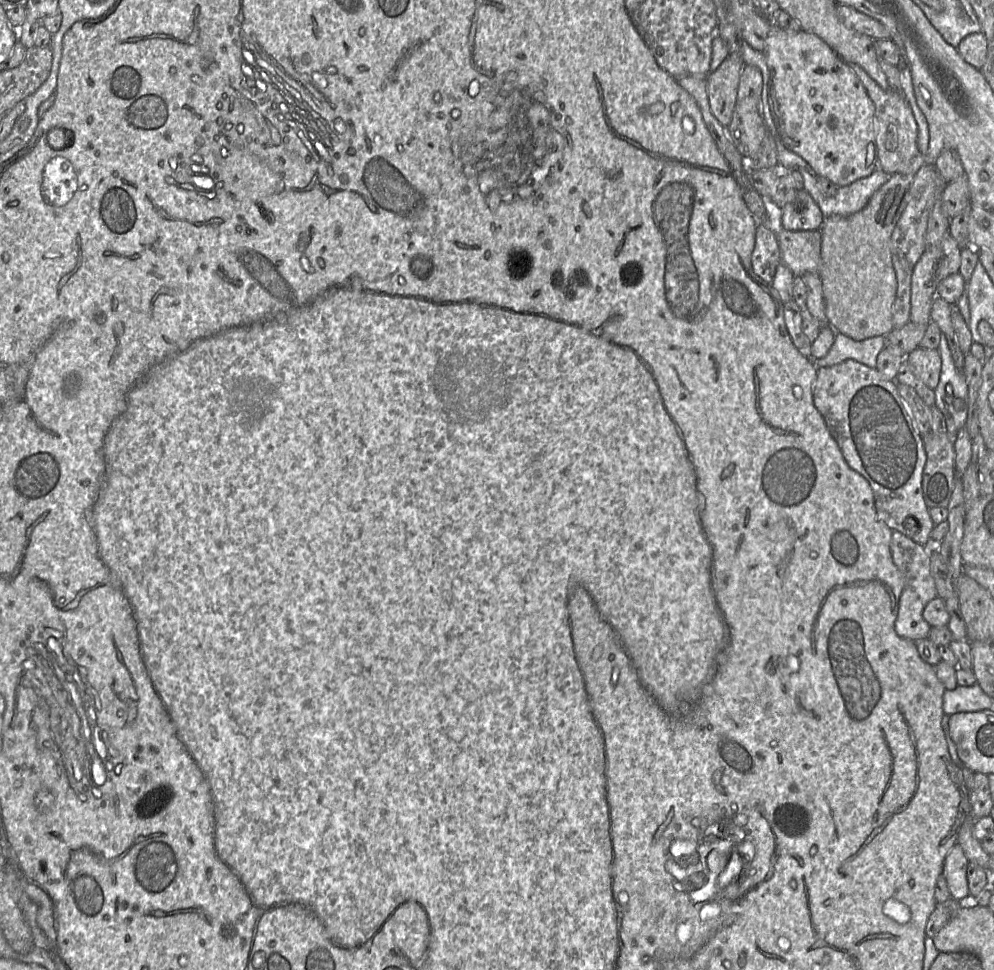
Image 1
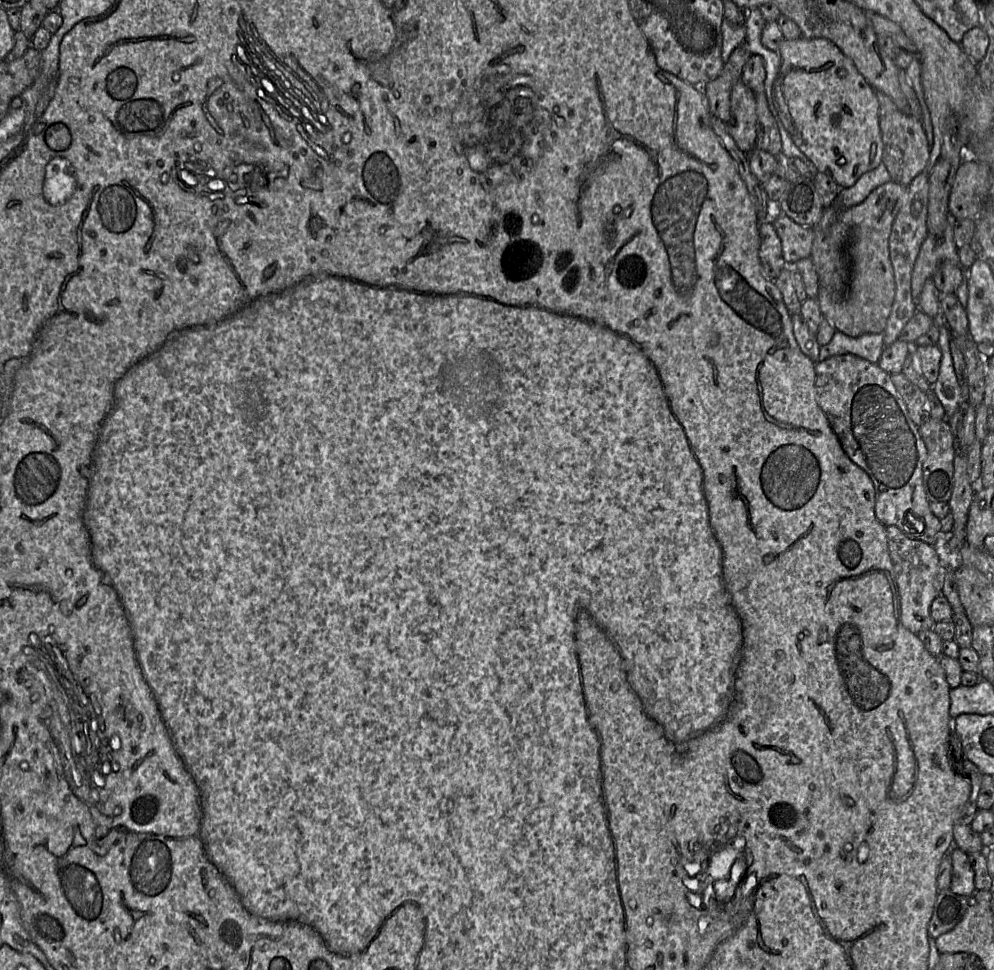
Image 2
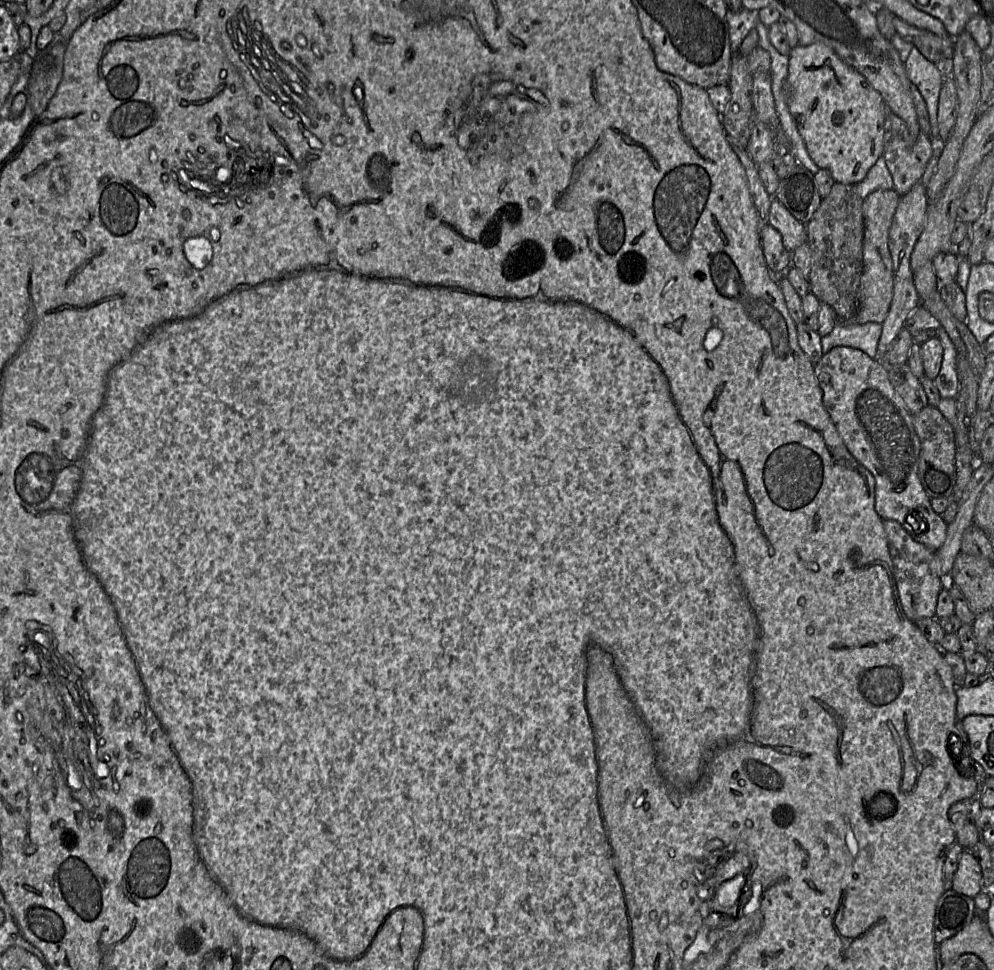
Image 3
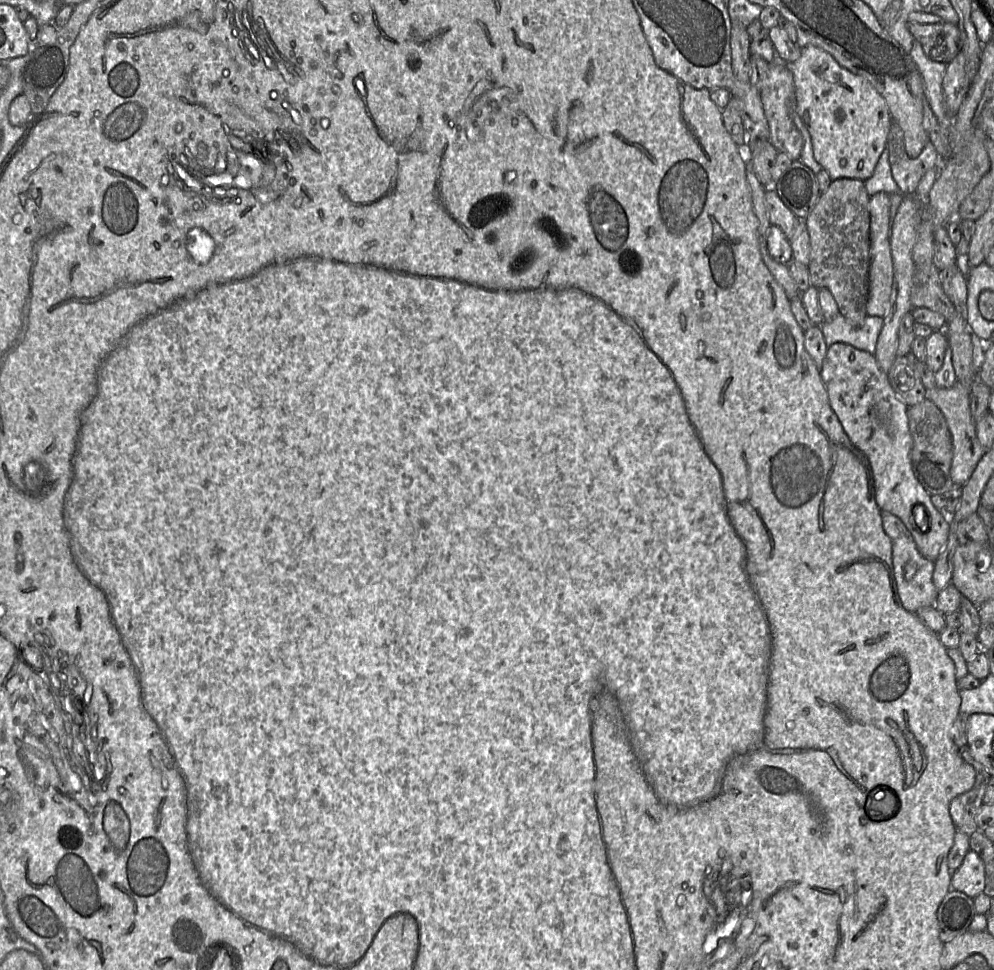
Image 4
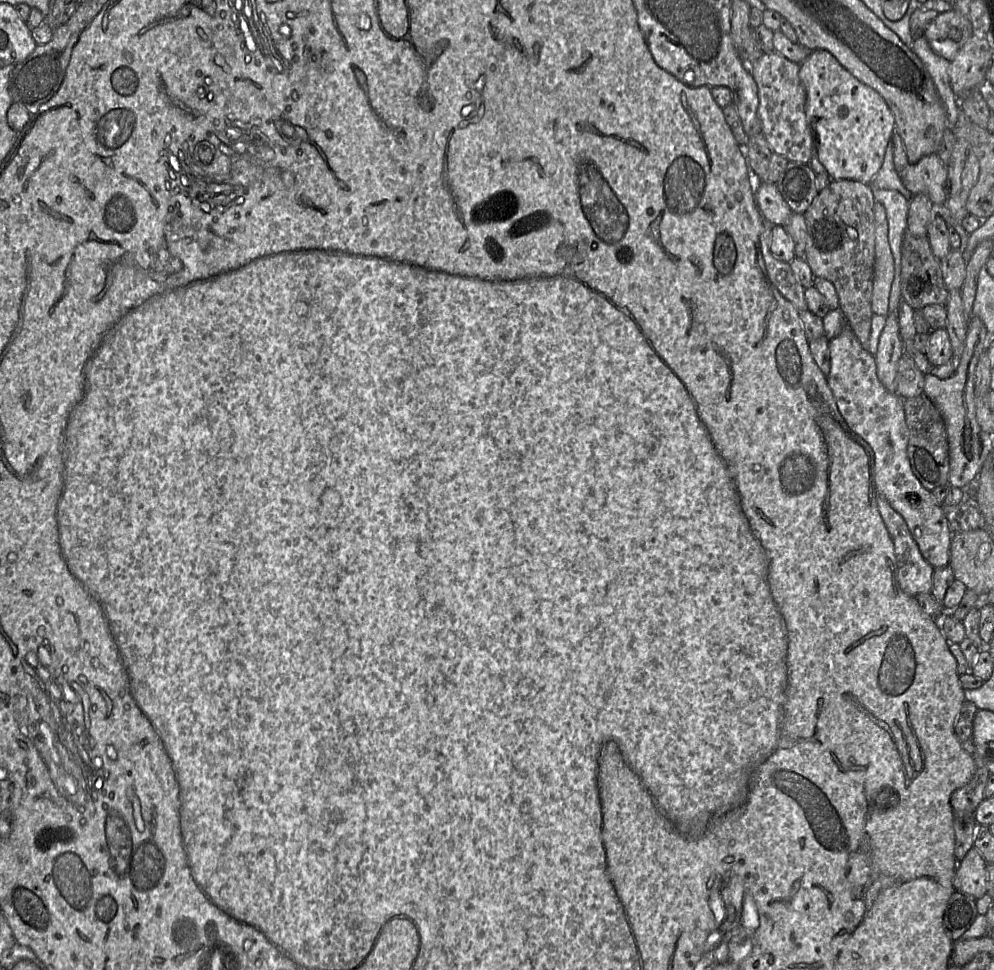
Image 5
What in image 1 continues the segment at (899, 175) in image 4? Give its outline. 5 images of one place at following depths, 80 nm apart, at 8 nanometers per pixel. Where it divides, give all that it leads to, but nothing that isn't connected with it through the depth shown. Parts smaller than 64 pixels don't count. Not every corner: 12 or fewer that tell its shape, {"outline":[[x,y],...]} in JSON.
{"outline":[[848,64],[875,106],[880,168],[913,177],[927,162],[898,91]]}

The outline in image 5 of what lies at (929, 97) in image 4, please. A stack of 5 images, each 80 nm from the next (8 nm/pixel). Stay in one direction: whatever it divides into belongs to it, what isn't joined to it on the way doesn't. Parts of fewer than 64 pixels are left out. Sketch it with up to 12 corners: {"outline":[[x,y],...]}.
{"outline":[[924,36],[911,50],[929,72],[944,106],[948,127],[959,119],[960,99],[950,84],[950,61]]}

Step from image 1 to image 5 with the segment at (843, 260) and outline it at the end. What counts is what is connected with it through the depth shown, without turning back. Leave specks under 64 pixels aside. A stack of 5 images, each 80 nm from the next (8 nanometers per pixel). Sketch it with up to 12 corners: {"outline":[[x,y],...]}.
{"outline":[[875,201],[871,309],[887,316],[894,280],[884,206]]}

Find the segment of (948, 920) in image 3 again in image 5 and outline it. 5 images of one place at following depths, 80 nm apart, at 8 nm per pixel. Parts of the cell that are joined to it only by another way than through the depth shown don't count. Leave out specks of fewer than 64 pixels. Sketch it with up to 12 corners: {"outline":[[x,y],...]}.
{"outline":[[959,891],[943,915],[945,933],[958,940],[978,914],[975,900]]}

